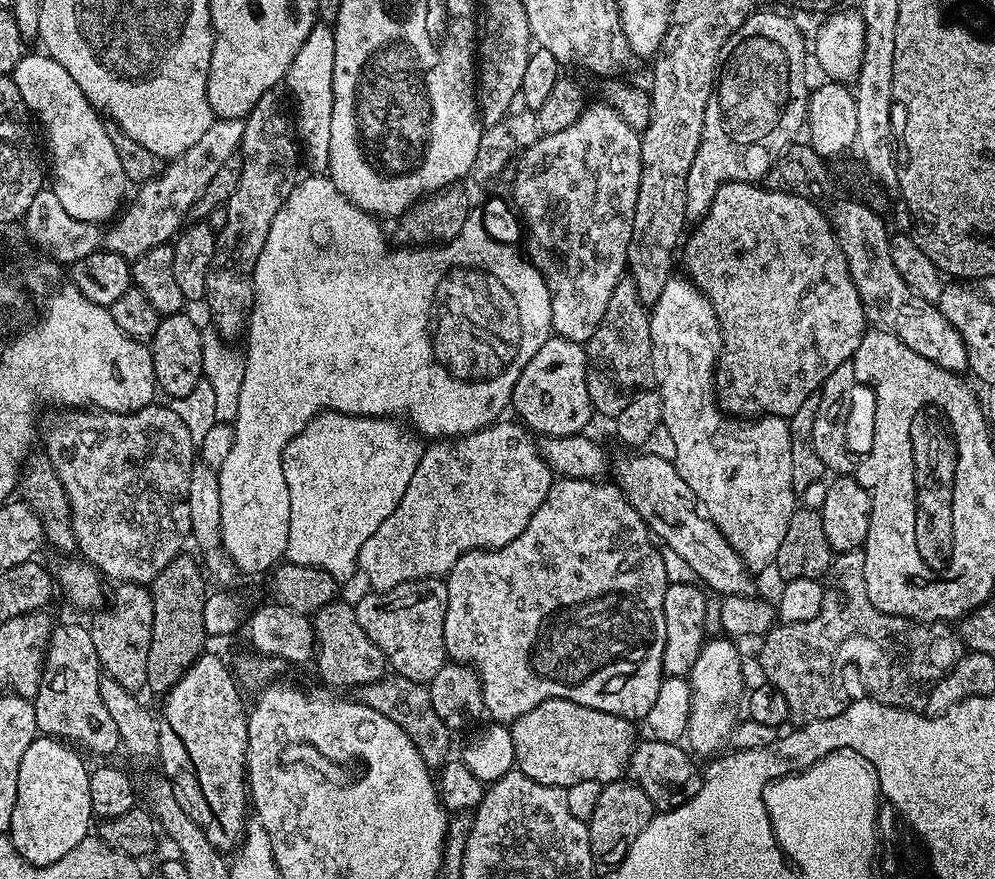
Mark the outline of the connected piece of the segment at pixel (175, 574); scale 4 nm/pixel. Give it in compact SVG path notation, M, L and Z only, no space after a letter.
M187 554L176 556L150 585L154 602L154 626L150 634L150 655L146 658L146 682L147 691L153 692L157 698L163 697L180 681L182 674L186 674L188 667L206 648L202 622L206 587L200 577L201 565L195 558Z

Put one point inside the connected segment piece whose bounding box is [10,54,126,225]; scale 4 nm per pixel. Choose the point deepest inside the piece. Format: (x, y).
(86, 174)

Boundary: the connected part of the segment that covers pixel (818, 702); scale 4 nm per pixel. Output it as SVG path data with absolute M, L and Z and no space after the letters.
M859 548L849 552L837 552L833 555L832 565L826 573L826 587L822 598L822 608L810 622L794 622L793 624L777 623L768 632L764 633L760 644L760 668L764 671L763 679L774 685L786 697L788 715L793 725L799 726L818 722L822 718L834 718L834 714L842 714L846 706L850 706L854 700L876 700L880 704L889 704L895 708L920 710L928 703L928 696L934 690L934 686L947 674L960 660L966 651L966 645L960 638L959 631L948 622L925 622L923 620L911 620L909 616L891 616L874 606L870 602L870 594L866 594L866 578L864 577L864 553Z

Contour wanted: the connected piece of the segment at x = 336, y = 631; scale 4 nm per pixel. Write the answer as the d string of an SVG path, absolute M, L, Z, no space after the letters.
M337 598L314 613L316 630L314 665L316 664L317 670L320 671L321 678L334 684L338 690L346 684L357 684L357 686L373 684L386 672L386 661L382 650L378 650L378 646L370 642L366 630L358 626L355 607L351 603L343 604L342 600Z

